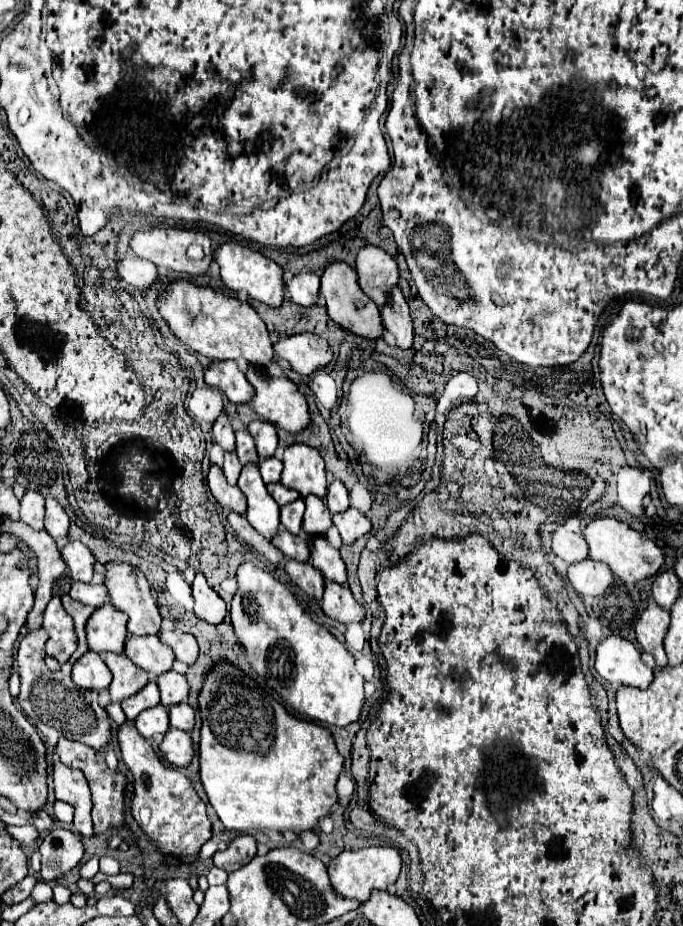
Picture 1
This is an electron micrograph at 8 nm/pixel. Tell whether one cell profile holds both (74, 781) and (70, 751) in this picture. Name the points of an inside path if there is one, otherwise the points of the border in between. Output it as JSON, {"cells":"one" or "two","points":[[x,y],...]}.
{"cells":"two","points":[[56,760],[62,762],[64,766],[68,766],[68,768],[75,768],[84,773],[91,790],[91,799],[93,799],[91,817],[95,833]]}

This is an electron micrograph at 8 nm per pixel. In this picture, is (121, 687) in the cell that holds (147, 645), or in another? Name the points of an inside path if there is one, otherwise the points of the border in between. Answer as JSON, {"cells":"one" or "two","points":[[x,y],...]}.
{"cells":"two","points":[[123,653],[134,664],[136,664],[136,666],[139,666],[140,668],[142,668],[142,670],[145,670],[152,678]]}

